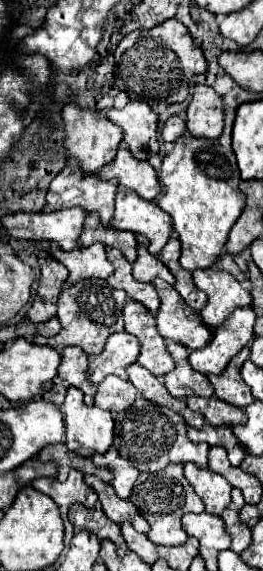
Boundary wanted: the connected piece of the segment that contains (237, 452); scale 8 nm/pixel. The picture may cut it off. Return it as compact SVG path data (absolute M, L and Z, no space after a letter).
M205 424L201 430L189 426L187 434L191 442L207 442L209 446L223 446L229 452L229 462L233 466L237 466L245 458L245 448L241 448L241 442L233 436L229 426Z

